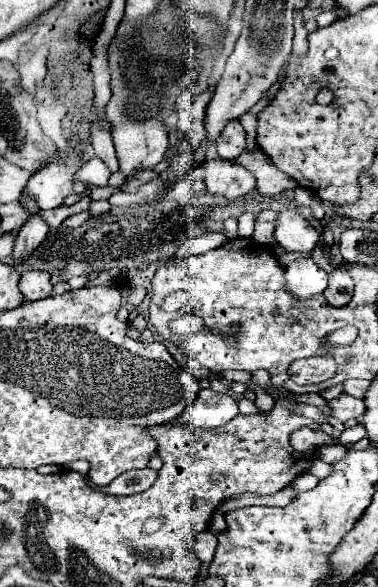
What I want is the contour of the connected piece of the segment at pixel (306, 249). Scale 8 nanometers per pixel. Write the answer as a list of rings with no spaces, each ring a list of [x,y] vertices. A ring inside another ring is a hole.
[[[284,211],[276,219],[274,237],[286,253],[310,253],[320,235],[300,213]]]

